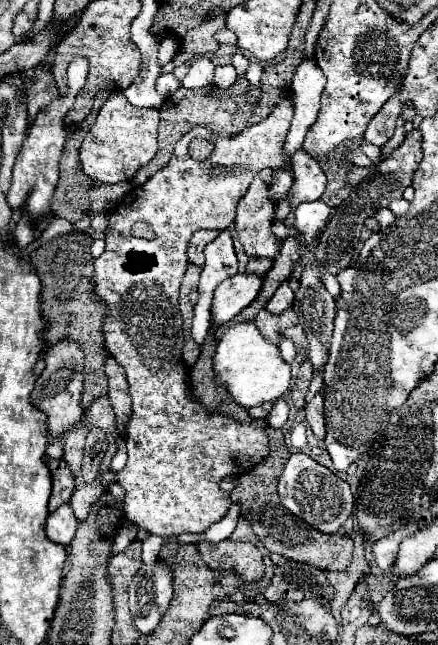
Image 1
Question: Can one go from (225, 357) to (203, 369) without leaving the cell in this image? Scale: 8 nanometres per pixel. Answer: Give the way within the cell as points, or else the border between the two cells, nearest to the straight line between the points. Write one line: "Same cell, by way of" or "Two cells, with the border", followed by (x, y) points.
Two cells, with the border (218, 340), (216, 353), (213, 357), (216, 380), (220, 384), (224, 384), (224, 388), (228, 389), (228, 394), (232, 399)

